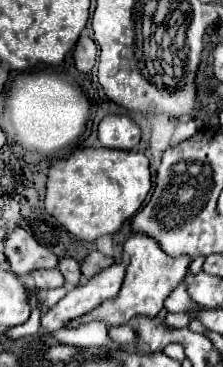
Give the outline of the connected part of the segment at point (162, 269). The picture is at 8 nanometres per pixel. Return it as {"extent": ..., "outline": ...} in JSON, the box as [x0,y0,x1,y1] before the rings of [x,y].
{"extent":[68,235,190,329],"outline":[[[132,235],[126,243],[124,243],[124,253],[130,255],[130,263],[126,269],[126,277],[124,277],[124,285],[118,293],[116,299],[112,301],[104,301],[100,307],[92,309],[88,315],[82,315],[82,319],[74,319],[68,323],[68,329],[76,329],[84,323],[90,321],[104,321],[106,325],[126,325],[130,323],[136,315],[144,315],[144,317],[156,317],[162,307],[164,301],[168,299],[168,295],[182,283],[182,279],[188,273],[188,265],[190,265],[190,257],[168,257],[154,239],[146,237],[146,235]]]}

